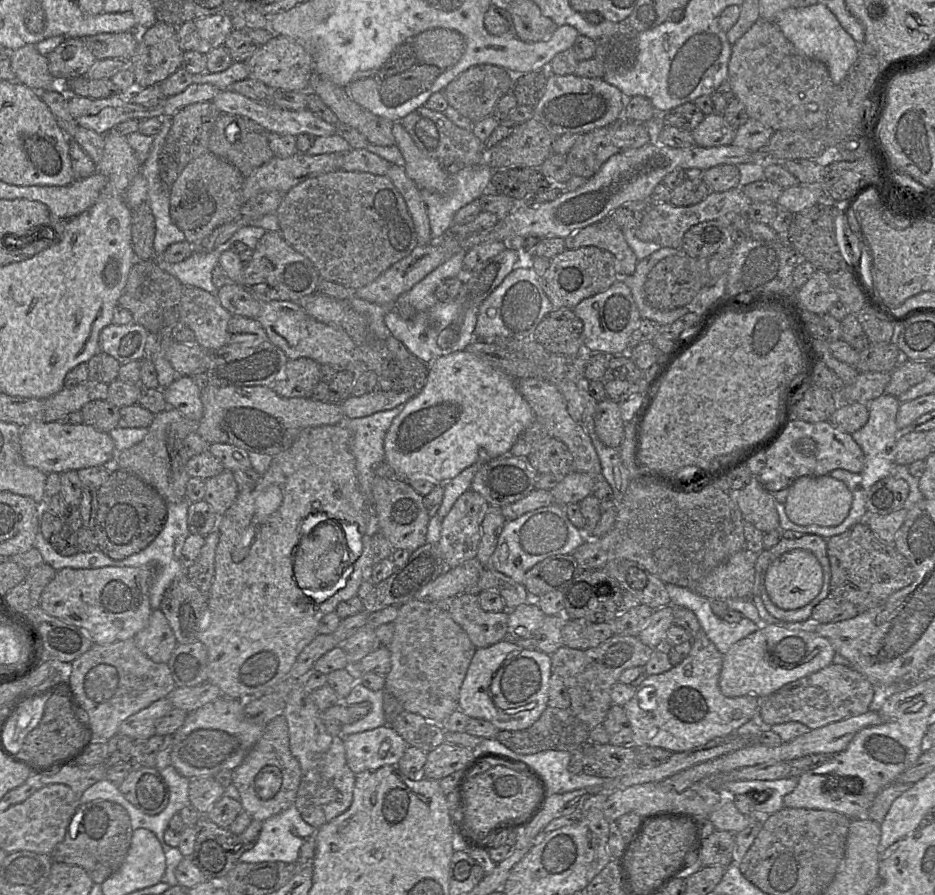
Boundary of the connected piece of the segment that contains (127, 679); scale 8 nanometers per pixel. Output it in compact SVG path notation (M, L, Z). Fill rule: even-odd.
M134 638L107 645L94 644L87 652L67 666L67 676L84 709L88 712L93 731L98 740L108 741L118 734L120 725L130 716L152 703L167 697L175 688L175 682L167 663L156 663L142 653Z

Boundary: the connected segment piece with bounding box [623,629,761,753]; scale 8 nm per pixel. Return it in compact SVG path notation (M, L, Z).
M700 629L692 638L692 648L688 656L667 672L647 676L635 687L632 699L623 709L632 730L632 746L659 747L672 753L684 752L701 746L717 737L735 732L743 724L756 718L761 699L755 695L728 698L719 688L720 672L723 665L723 654L709 640L705 632Z

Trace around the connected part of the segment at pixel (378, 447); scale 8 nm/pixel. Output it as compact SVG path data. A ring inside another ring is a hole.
M399 405L391 410L376 412L362 418L345 418L343 421L343 425L352 435L351 451L355 458L359 487L371 505L372 487L376 475L374 470L376 464L385 461L385 436L403 407L404 405Z

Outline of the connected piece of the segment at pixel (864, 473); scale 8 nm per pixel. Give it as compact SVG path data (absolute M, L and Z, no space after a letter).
M890 394L881 396L867 403L869 418L866 424L851 434L854 441L860 446L864 454L864 468L859 473L852 473L844 469L836 469L829 473L831 477L842 481L850 490L853 501L849 515L838 526L821 527L821 526L801 526L793 523L786 515L784 504L775 501L775 509L779 517L779 530L794 530L802 534L814 534L829 539L833 536L846 532L854 525L863 522L868 516L866 509L866 498L871 487L881 479L893 474L894 463L894 445L899 437L900 431L896 425L896 415L900 407L897 397Z

